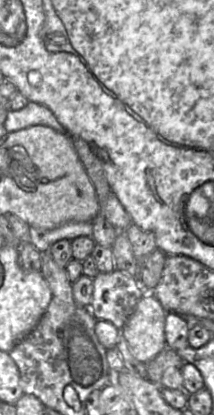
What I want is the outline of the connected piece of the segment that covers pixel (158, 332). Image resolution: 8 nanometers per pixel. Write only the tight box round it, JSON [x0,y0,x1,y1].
[121,293,167,363]

